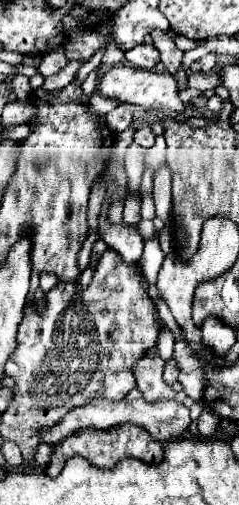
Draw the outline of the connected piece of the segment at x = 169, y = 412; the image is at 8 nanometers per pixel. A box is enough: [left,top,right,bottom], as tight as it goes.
[40,399,190,443]

